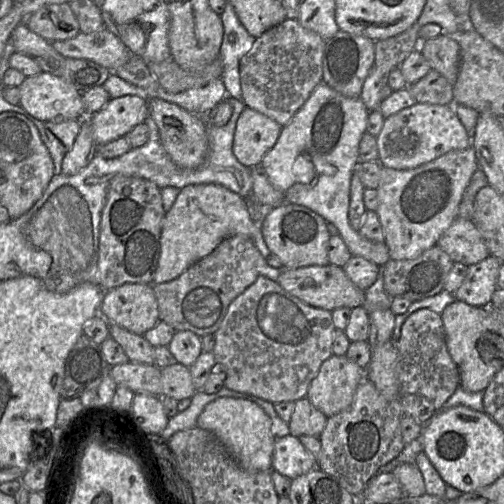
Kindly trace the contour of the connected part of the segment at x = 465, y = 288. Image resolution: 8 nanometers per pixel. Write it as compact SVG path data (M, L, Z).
M490 255L485 260L468 267L466 277L454 293L456 300L471 306L481 307L492 304L492 296L498 289L499 269L503 262Z

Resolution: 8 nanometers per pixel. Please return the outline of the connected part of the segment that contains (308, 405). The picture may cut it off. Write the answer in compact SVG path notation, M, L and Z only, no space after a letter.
M307 397L295 401L294 410L288 422L290 434L296 437L309 435L319 437L328 417L315 408Z

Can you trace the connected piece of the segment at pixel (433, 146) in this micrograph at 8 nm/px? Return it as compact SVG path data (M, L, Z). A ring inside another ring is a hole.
M416 103L388 117L377 136L379 158L382 167L396 170L415 169L430 163L450 151L464 150L471 145L466 132L454 110L454 105Z

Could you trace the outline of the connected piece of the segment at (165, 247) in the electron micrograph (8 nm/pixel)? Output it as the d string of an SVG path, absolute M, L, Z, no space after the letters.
M214 183L188 185L179 190L173 206L162 221L160 255L152 284L177 278L228 237L245 235L253 239L253 234L251 205L246 199Z

